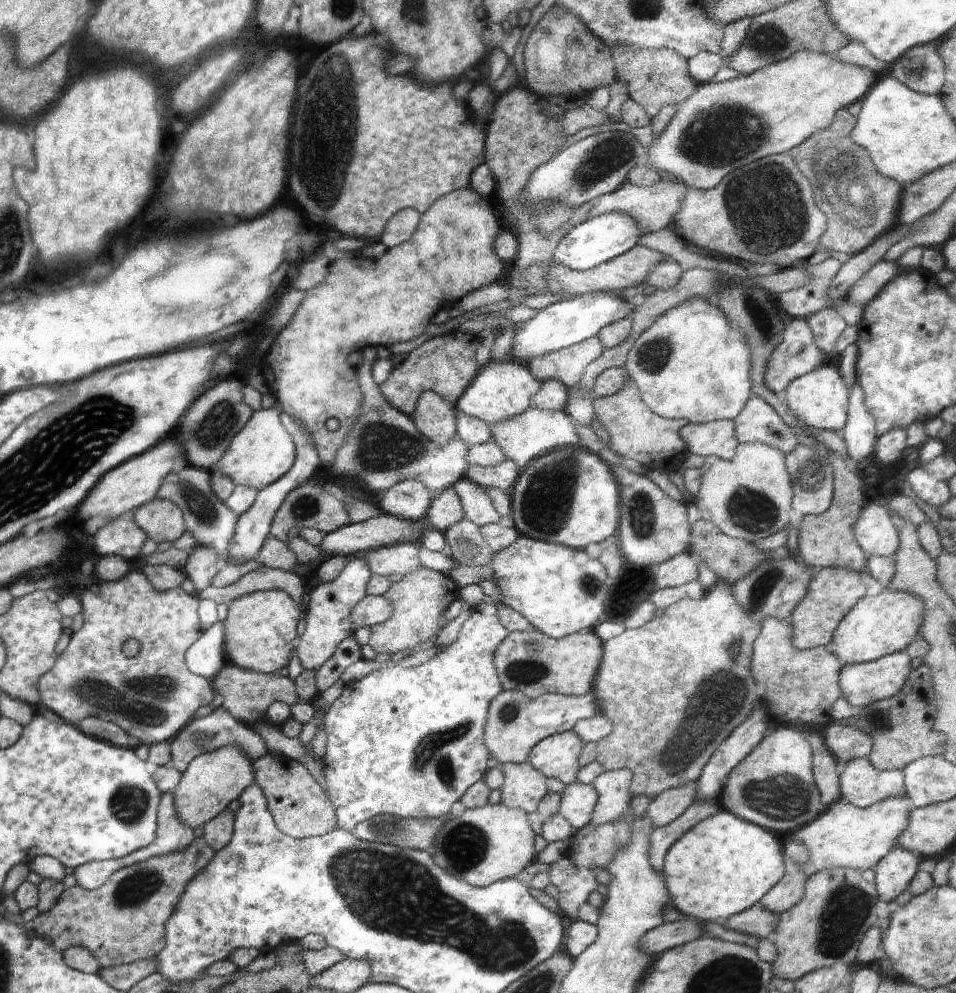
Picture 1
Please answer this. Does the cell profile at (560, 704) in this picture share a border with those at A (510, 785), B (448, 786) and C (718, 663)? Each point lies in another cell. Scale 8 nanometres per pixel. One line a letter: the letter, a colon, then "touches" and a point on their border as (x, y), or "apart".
A: touches (514, 762)
B: touches (490, 705)
C: touches (597, 701)

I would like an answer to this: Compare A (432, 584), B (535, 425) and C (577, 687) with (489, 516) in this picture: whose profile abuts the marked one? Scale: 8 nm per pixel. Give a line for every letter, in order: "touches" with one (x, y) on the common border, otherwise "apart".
A: apart
B: apart
C: apart

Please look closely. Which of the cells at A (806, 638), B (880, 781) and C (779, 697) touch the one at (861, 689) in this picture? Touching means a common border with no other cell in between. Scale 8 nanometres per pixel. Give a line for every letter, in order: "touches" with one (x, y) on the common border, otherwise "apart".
A: apart
B: apart
C: touches (838, 681)

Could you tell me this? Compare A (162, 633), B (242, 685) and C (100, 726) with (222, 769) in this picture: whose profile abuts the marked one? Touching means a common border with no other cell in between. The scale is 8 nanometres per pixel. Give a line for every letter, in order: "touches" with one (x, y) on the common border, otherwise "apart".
A: apart
B: apart
C: apart

